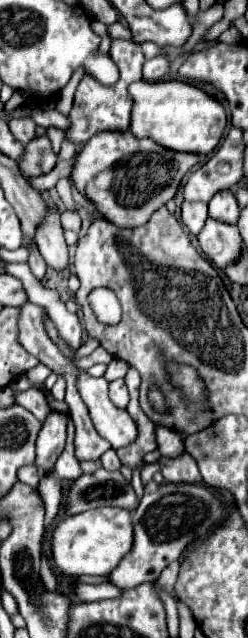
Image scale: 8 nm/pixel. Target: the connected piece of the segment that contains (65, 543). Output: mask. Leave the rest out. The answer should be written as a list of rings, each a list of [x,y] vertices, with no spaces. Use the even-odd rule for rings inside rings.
[[[95,508],[59,522],[53,532],[53,560],[55,570],[67,576],[105,576],[113,572],[123,556],[133,548],[131,512],[121,508]]]

